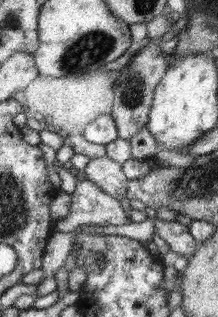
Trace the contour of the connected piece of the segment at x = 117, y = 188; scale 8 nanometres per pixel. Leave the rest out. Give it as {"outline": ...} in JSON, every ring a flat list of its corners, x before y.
{"outline":[[106,157,91,159,83,170,86,178,96,183,106,194,122,201,126,197,126,184,129,179,125,176,124,165]]}

